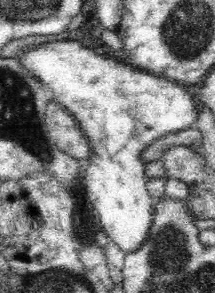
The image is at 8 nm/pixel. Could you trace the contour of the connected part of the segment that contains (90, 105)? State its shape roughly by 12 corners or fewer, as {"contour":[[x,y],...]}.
{"contour":[[53,40],[17,59],[91,143],[86,200],[148,240],[142,150],[196,126],[182,84]]}

